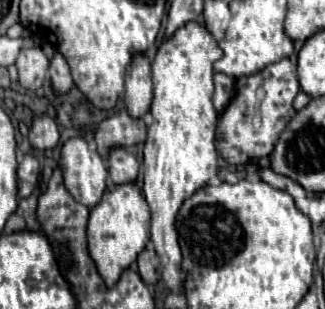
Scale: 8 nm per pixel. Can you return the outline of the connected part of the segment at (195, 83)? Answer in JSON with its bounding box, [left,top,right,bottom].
[143,21,223,293]

